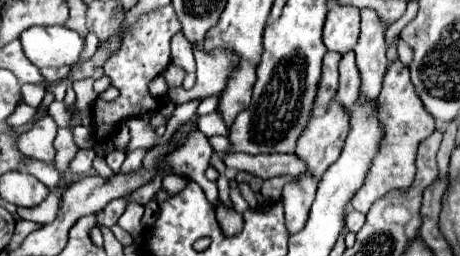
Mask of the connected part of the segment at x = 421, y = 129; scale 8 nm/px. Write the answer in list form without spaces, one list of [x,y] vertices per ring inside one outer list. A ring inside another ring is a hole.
[[[400,60],[390,62],[388,70],[384,74],[382,92],[378,98],[378,120],[382,124],[382,140],[378,144],[376,156],[372,158],[366,180],[352,200],[352,206],[358,212],[368,212],[372,202],[376,202],[386,192],[390,192],[394,188],[408,188],[412,184],[414,172],[416,172],[414,158],[416,158],[418,144],[420,144],[420,140],[430,136],[430,132],[434,132],[434,128],[436,128],[434,118],[428,116],[428,112],[424,112],[424,108],[418,100],[418,94],[414,92],[414,86],[410,84],[408,66],[402,64]]]

